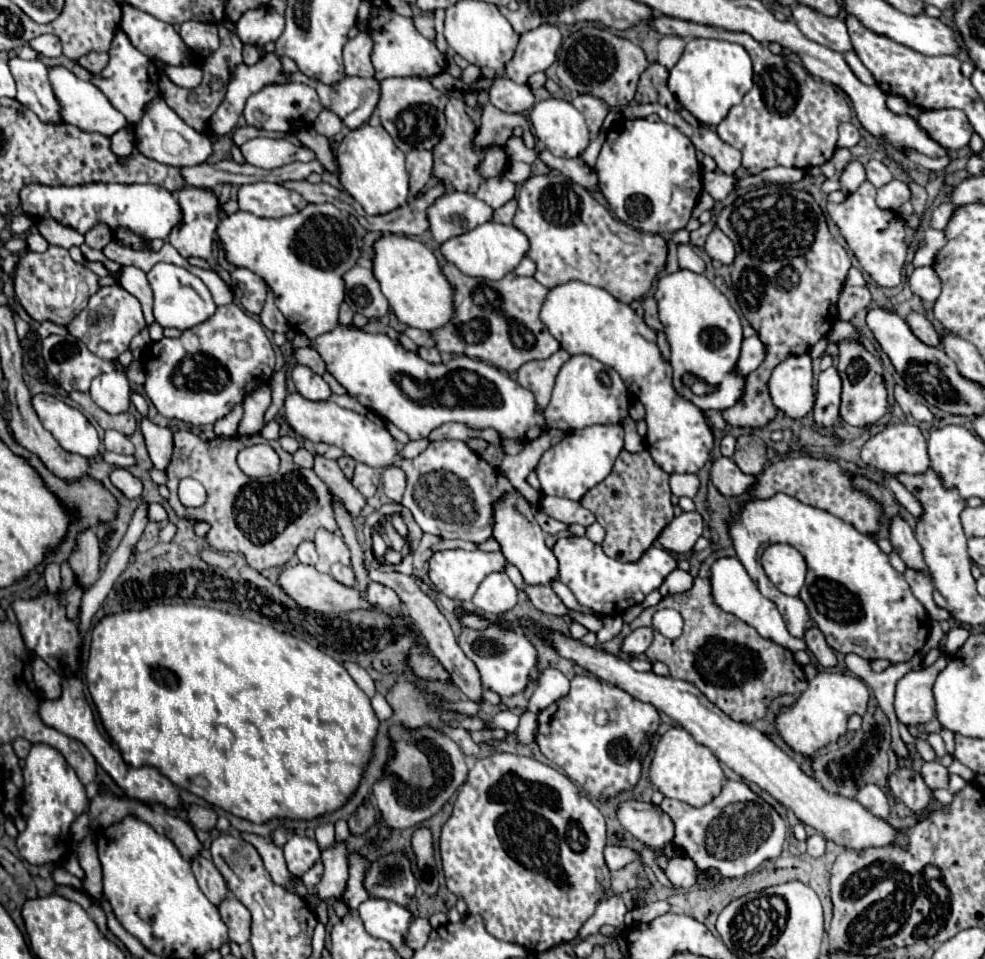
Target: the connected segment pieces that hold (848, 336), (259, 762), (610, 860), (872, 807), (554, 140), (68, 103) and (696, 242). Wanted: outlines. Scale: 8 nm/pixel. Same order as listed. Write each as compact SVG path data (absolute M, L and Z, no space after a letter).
M838 320L838 322L832 326L832 330L826 334L826 338L828 338L828 342L832 342L832 344L842 342L842 340L856 340L856 342L862 344L862 338L860 338L860 334L856 332L856 328L854 328L850 322L842 322L842 320Z
M158 604L144 610L132 610L132 612L120 612L116 616L106 616L92 630L86 680L88 680L90 696L102 718L102 724L106 732L110 734L110 738L118 744L128 764L154 766L166 778L170 778L174 786L184 788L204 798L206 802L226 812L232 812L234 816L250 820L254 824L264 824L274 818L312 820L312 818L318 818L318 816L324 816L342 808L354 796L362 780L362 774L372 758L374 738L380 726L380 720L376 718L372 710L370 698L356 686L356 682L350 678L350 674L340 662L332 660L318 648L312 648L310 642L282 634L274 630L272 626L264 626L248 618L226 614L214 608L204 608L204 606Z
M607 845L604 848L604 862L608 870L620 870L634 860L638 860L638 852L634 848L623 845Z
M866 784L860 788L856 800L868 808L874 816L878 818L888 818L890 816L890 802L888 796L884 794L884 790L880 790L876 784Z
M548 98L532 106L532 126L536 138L562 158L578 158L588 142L590 132L584 116L566 100Z
M64 66L48 68L48 80L52 86L54 98L60 104L60 116L64 122L74 124L86 132L100 132L104 136L112 136L120 128L128 126L126 118L108 102L108 98L104 96L104 92L100 88L96 88L92 82L84 82L84 80L76 78L68 68L64 68Z
M710 222L710 224L702 224L698 230L690 232L690 244L692 244L692 246L704 246L706 236L708 236L708 232L710 232L714 226L716 226L714 222Z

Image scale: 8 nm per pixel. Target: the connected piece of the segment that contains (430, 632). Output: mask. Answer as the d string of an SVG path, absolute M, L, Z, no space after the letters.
M366 562L366 570L368 570L368 578L370 580L376 580L376 582L384 584L384 586L392 588L398 594L398 598L402 600L402 604L408 608L412 620L416 620L416 626L420 628L420 632L428 640L428 648L434 652L434 656L440 660L440 664L448 670L448 674L454 680L454 684L470 700L480 700L480 696L482 696L482 684L480 684L480 674L478 674L476 664L470 658L466 658L466 654L462 652L462 648L458 646L458 642L456 642L456 638L454 638L454 634L450 630L450 624L446 622L446 618L442 616L442 612L438 610L438 606L416 586L414 578L406 576L406 574L400 574L400 572L382 572L382 570L374 568L374 566L370 566L368 562Z

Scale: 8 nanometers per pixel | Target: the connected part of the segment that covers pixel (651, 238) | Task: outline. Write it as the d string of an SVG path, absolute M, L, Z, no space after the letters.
M562 174L530 176L522 184L516 200L518 200L518 212L512 220L512 224L520 232L524 232L526 238L530 240L530 248L528 248L526 256L536 264L534 278L546 288L554 288L556 284L564 284L568 280L580 280L584 284L604 288L616 300L630 304L632 300L638 300L648 292L656 274L666 264L668 248L666 248L666 240L662 236L634 230L628 224L616 220L602 204L598 204L592 198L592 194L584 186L568 180L568 176L562 176Z

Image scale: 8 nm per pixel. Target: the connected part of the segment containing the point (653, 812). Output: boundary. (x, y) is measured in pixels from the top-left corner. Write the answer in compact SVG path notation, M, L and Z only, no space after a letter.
M630 800L620 804L618 820L630 834L634 834L638 840L656 850L660 858L660 869L665 871L669 858L663 853L662 848L666 842L674 838L672 818L654 804Z

